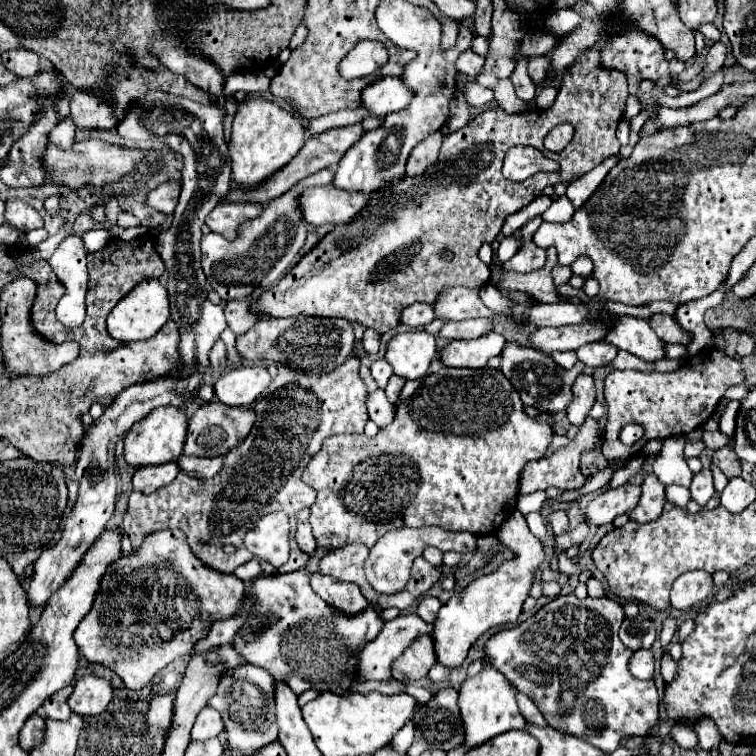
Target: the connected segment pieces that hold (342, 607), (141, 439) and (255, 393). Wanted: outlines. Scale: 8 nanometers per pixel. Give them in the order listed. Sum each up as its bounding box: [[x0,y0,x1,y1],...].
[[311,575,367,617],[125,405,189,467],[213,365,271,407]]

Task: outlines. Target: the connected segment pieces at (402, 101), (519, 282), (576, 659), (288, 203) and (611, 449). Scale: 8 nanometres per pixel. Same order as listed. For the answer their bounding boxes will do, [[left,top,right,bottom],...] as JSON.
[[363,75,415,117],[493,247,559,303],[483,595,659,753],[201,169,333,301],[601,347,745,463]]

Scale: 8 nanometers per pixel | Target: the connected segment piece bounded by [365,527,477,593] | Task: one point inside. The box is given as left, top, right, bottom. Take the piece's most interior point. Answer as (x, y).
(388, 567)

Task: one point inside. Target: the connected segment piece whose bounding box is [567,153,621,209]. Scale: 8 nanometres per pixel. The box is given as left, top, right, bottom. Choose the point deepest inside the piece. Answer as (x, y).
(580, 190)

